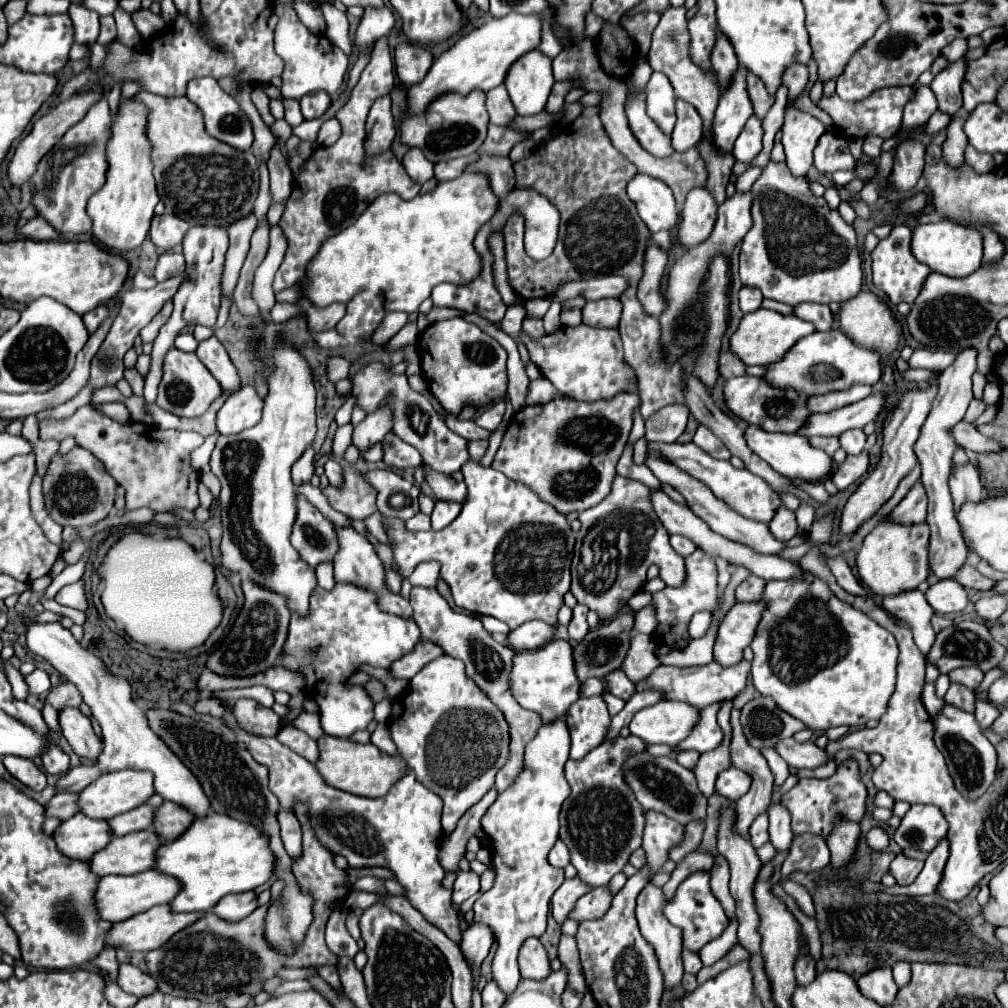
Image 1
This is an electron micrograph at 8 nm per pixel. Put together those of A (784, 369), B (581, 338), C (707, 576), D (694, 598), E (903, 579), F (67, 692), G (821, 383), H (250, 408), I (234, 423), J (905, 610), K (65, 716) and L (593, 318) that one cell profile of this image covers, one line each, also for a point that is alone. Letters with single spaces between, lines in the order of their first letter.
A G
B
C D
E
F
H I
J
K
L

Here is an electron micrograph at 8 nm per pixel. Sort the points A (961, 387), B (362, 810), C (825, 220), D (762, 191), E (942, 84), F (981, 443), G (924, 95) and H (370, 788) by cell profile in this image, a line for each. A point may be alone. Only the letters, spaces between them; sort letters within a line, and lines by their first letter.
A
B
C D
E
F
G
H

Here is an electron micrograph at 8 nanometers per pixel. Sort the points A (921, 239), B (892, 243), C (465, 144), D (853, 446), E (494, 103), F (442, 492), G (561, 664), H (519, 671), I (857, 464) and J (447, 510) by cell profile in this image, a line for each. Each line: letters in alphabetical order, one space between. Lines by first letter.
A
B
C
D
E
F
G H
I
J

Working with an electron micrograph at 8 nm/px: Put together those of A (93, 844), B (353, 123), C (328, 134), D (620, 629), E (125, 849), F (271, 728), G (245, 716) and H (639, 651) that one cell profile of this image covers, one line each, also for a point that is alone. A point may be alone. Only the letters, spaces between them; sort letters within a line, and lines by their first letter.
A
B
C
D
E
F G
H

